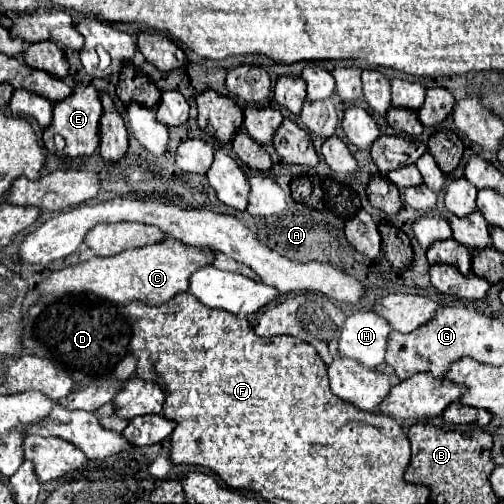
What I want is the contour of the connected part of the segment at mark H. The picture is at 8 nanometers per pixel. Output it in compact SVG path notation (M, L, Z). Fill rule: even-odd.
M355 312L343 324L339 356L355 358L367 368L377 368L385 360L391 324L375 312Z

